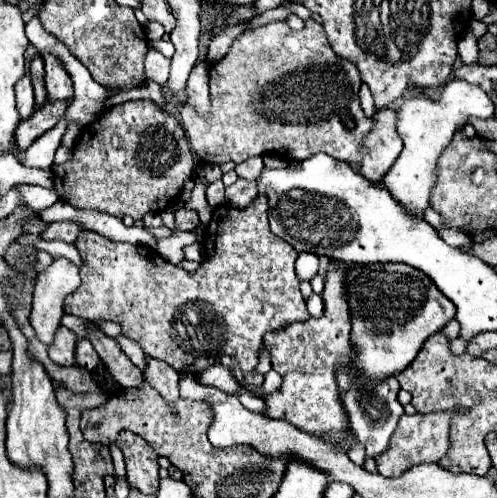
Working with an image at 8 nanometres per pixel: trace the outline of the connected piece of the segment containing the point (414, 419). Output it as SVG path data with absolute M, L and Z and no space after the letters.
M435 412L435 414L403 414L397 430L391 436L391 446L377 456L377 470L383 476L395 478L407 472L411 466L423 462L437 462L449 450L449 424L457 412Z

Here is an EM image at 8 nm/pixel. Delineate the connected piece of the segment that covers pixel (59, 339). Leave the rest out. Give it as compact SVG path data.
M59 326L53 346L49 346L49 358L59 366L73 366L75 364L75 344L77 344L77 336L69 328Z

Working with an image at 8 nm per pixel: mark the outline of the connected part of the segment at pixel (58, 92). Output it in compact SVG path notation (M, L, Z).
M51 54L43 56L43 60L45 60L47 102L53 102L53 100L71 100L73 88L71 88L71 78L67 76L65 68Z

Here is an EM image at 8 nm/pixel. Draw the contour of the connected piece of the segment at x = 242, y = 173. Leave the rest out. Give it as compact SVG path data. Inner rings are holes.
M249 158L249 160L235 166L235 172L239 174L239 178L245 178L245 180L259 180L261 170L263 170L261 158Z

